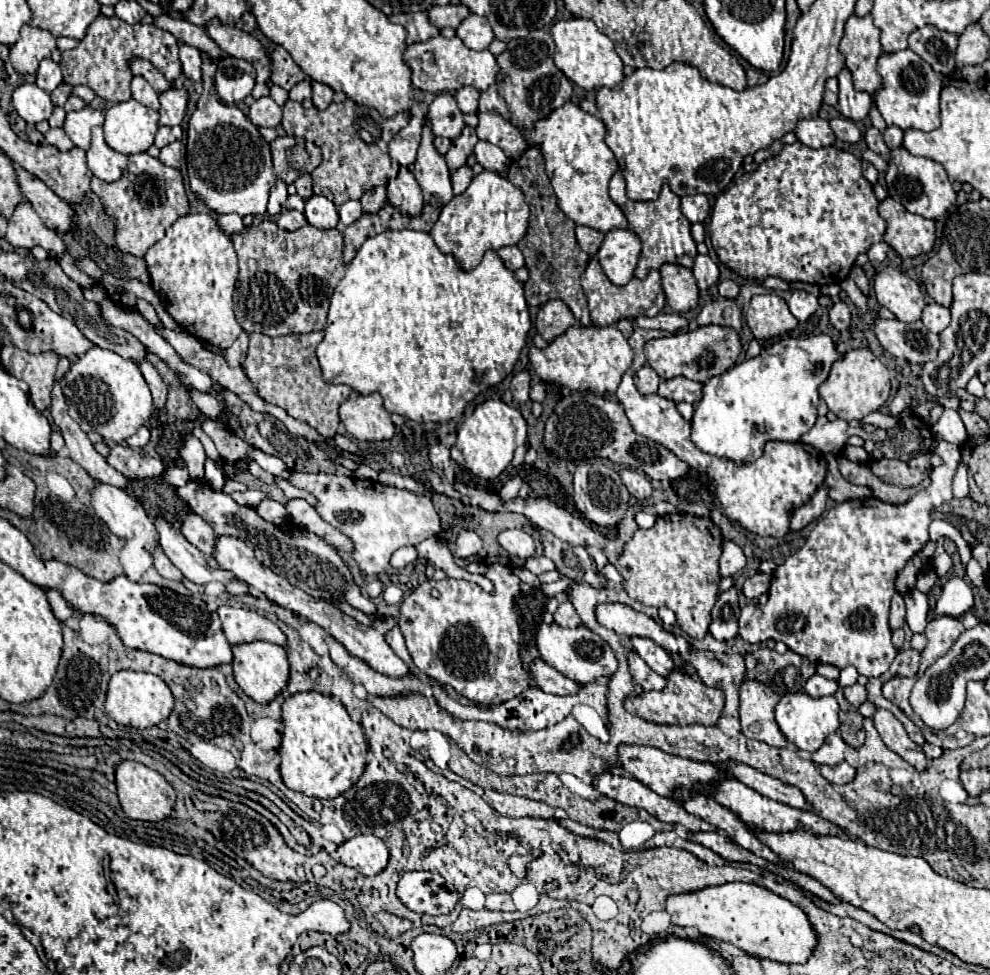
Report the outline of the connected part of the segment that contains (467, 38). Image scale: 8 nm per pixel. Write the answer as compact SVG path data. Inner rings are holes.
M471 14L467 20L463 20L463 24L459 24L457 36L471 50L487 50L495 38L487 18L477 16L477 14Z

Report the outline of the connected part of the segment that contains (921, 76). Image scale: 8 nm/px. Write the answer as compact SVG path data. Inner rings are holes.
M909 48L895 54L881 54L877 72L883 78L883 88L875 94L875 104L887 126L923 132L939 128L939 94L943 76L939 76L921 56L917 56Z

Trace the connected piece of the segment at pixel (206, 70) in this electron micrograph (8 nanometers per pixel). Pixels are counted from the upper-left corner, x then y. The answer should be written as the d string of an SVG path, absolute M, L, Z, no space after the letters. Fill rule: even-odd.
M201 52L201 60L203 94L197 100L187 128L187 172L191 192L217 214L265 214L269 188L275 182L269 144L237 106L219 102L215 94L217 64L213 64L207 52Z

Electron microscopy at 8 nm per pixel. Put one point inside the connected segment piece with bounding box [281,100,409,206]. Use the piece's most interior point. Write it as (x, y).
(353, 139)

